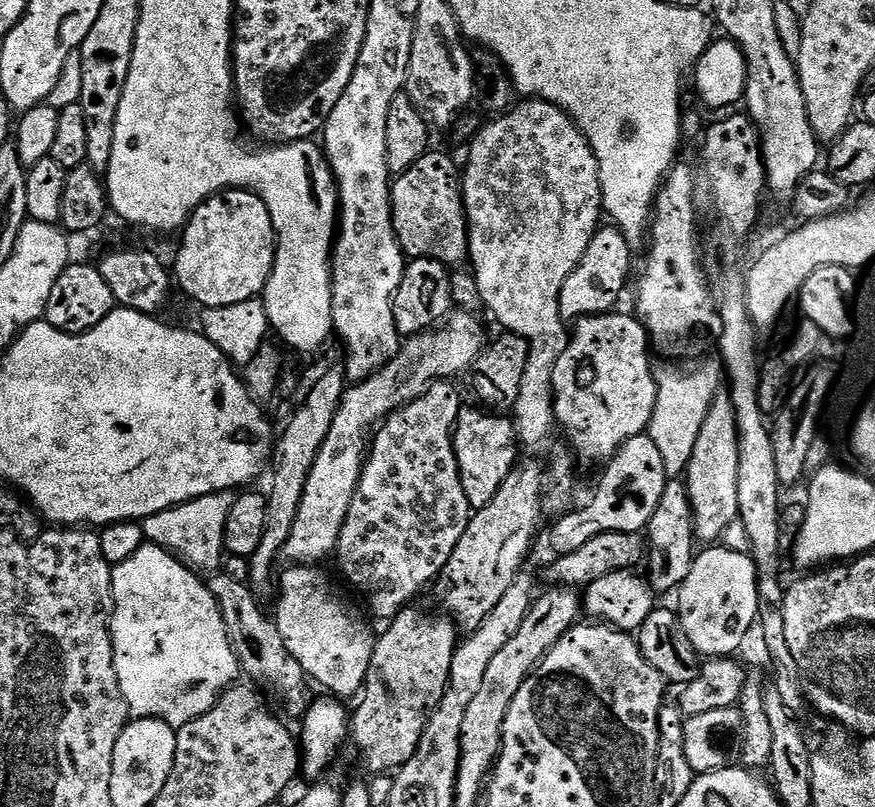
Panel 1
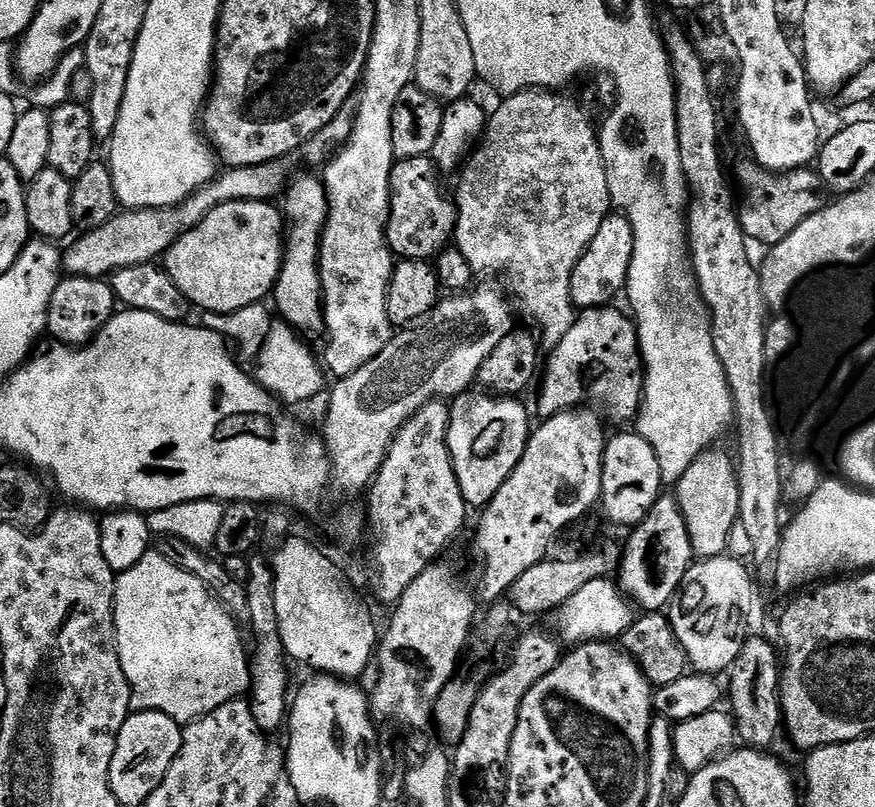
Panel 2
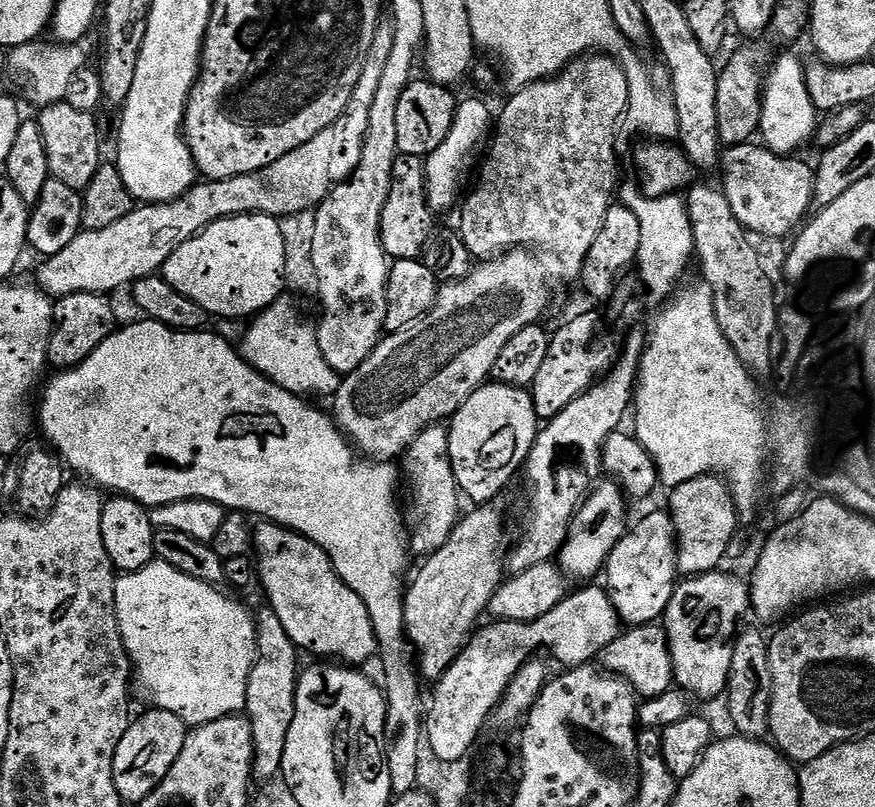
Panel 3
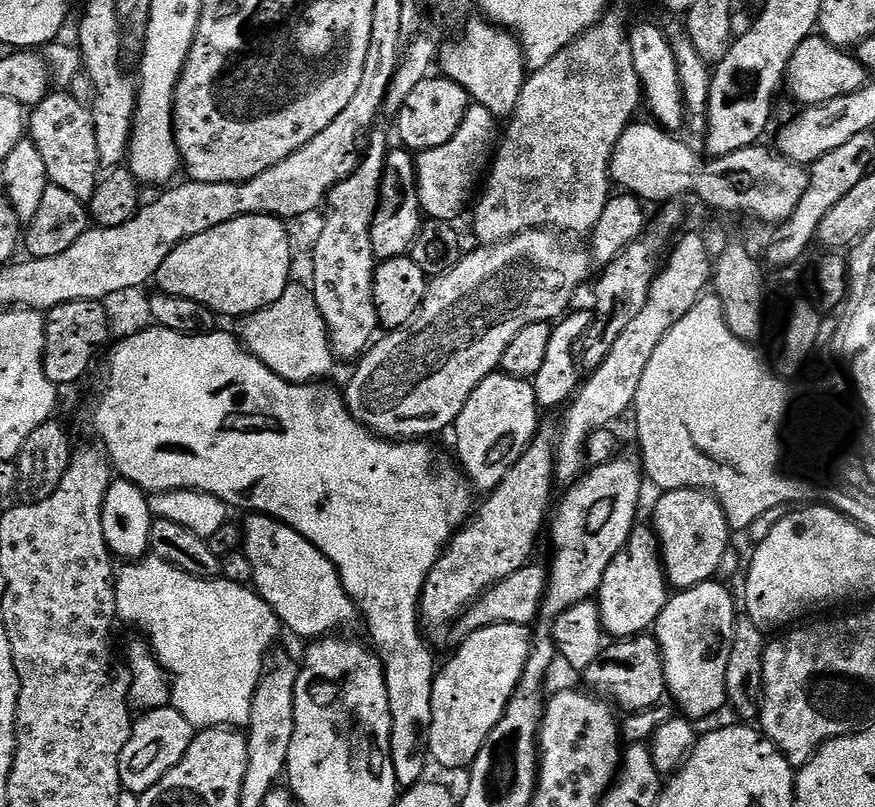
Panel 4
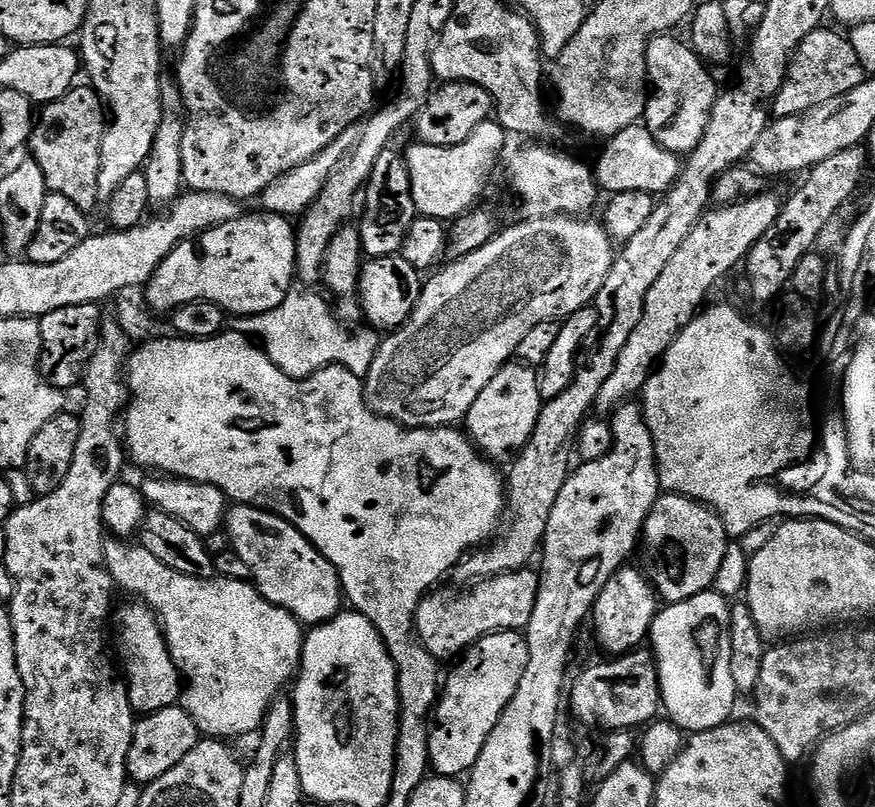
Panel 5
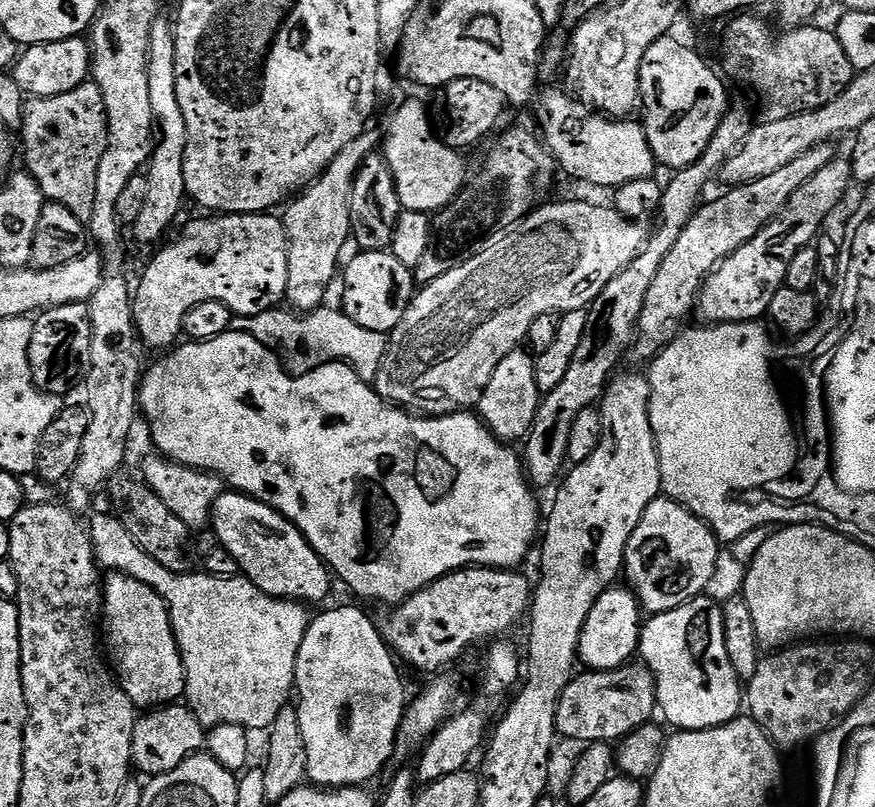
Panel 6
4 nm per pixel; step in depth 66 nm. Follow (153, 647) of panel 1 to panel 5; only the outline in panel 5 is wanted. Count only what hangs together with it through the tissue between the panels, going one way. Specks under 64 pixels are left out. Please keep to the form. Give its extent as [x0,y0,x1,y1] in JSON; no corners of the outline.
[104,538,305,738]

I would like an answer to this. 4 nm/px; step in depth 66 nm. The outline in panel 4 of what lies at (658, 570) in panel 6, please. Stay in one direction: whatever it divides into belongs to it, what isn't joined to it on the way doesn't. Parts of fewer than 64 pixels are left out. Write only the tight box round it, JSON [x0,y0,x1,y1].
[654,488,730,590]

